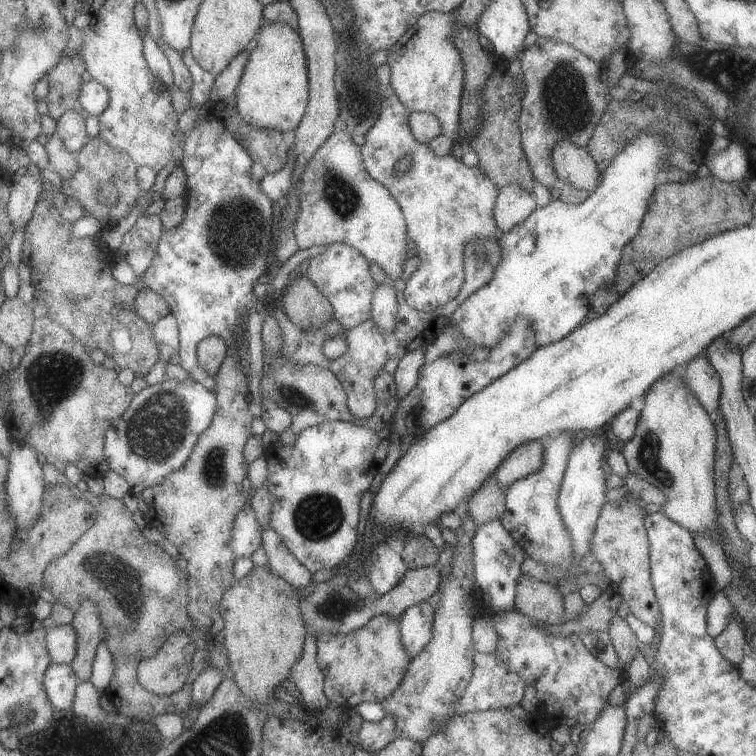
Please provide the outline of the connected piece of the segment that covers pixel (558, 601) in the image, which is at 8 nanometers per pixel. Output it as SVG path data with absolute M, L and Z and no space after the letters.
M521 574L515 586L514 608L545 625L559 625L567 621L562 596L550 580L539 582Z

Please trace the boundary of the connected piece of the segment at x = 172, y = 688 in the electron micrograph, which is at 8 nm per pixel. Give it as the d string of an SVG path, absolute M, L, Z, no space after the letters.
M172 633L152 658L145 658L136 667L136 678L144 690L155 695L171 695L185 683L191 665L194 648L186 634Z

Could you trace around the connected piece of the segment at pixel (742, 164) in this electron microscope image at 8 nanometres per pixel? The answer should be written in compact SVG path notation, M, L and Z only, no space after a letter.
M737 142L716 152L708 149L703 155L703 164L709 168L711 175L723 182L749 180L749 158L746 149Z

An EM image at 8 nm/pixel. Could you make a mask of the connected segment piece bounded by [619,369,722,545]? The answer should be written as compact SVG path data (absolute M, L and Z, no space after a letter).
M679 369L667 372L659 380L655 380L643 400L643 408L639 413L633 437L622 444L622 456L626 461L628 472L638 475L655 486L664 496L660 512L673 523L685 528L689 533L708 533L721 545L722 534L716 523L716 501L714 492L714 442L715 433L712 415L707 414L697 398L687 390L681 382Z

